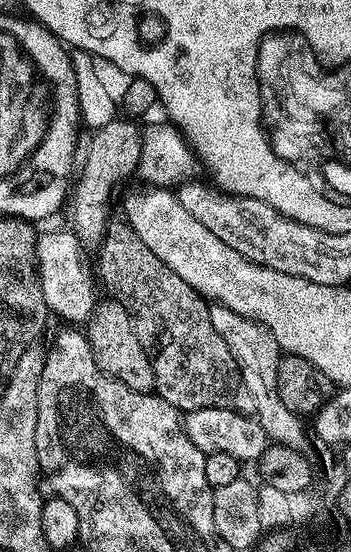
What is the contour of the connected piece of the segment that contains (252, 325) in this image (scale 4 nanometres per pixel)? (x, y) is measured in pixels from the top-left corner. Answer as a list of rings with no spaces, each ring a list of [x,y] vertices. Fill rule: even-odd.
[[[221,306],[215,307],[210,313],[212,326],[216,326],[216,334],[228,342],[228,350],[232,350],[232,358],[248,386],[248,390],[256,401],[254,416],[264,426],[264,430],[270,435],[271,441],[277,445],[285,445],[288,448],[305,449],[306,434],[302,430],[303,417],[297,416],[284,402],[280,402],[276,374],[278,373],[278,362],[280,349],[276,338],[263,324],[257,320],[249,320],[232,310]]]

